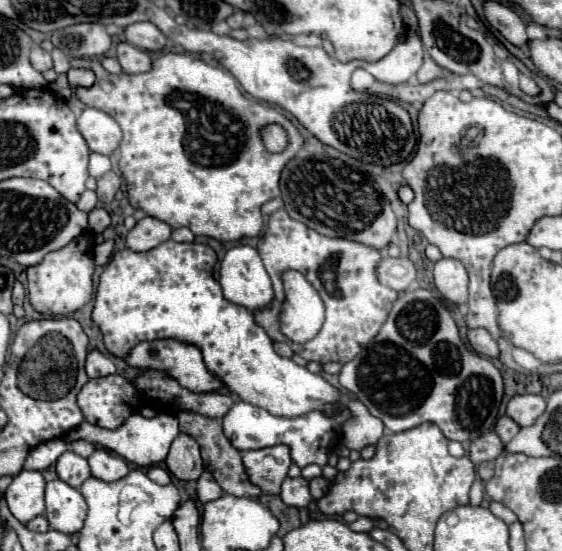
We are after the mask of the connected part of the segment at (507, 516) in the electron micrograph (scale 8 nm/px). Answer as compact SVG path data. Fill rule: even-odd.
M491 502L489 510L491 510L497 518L501 518L505 524L513 524L513 522L517 520L517 516L515 516L507 506L503 506L501 502Z

